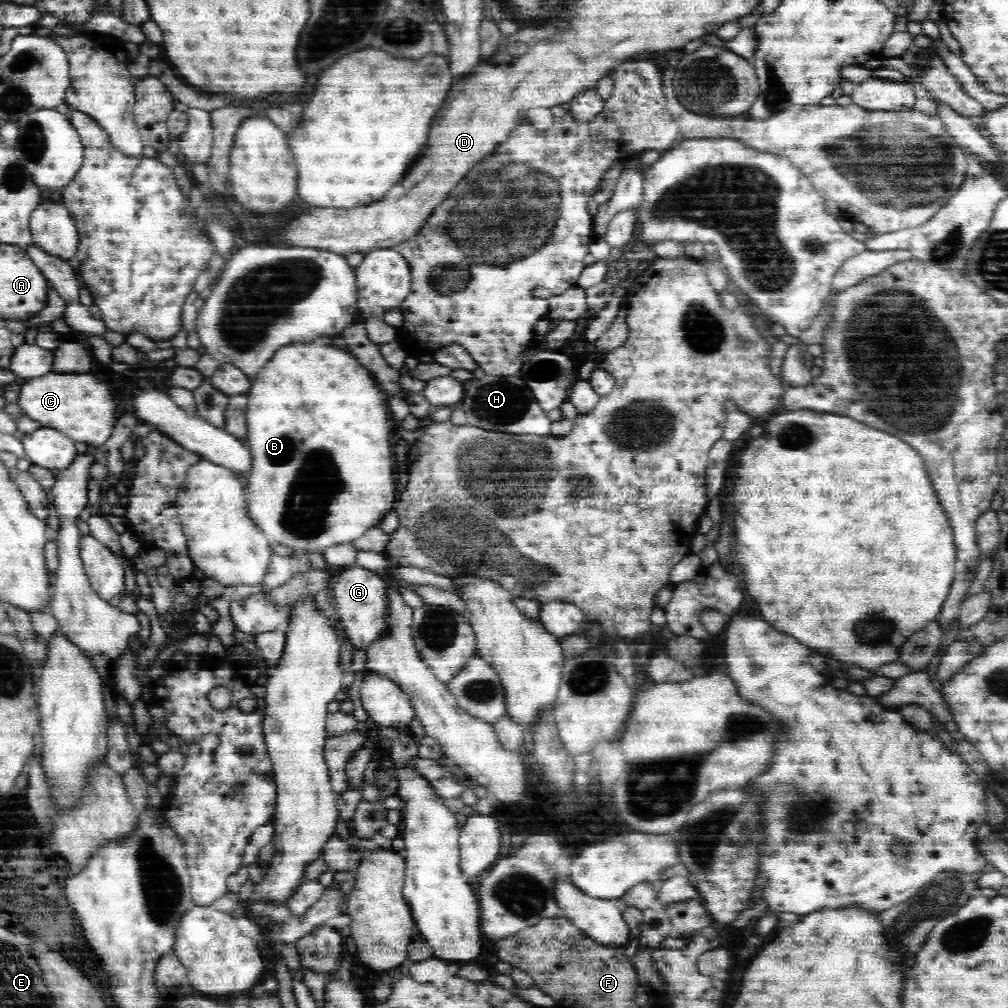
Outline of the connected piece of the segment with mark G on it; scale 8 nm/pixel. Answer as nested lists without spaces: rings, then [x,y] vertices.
[[[356,563],[344,566],[344,570],[340,572],[338,580],[334,586],[334,600],[336,604],[330,606],[330,602],[322,604],[322,618],[325,622],[332,624],[340,624],[344,628],[344,634],[350,638],[350,642],[354,646],[358,646],[360,650],[368,648],[378,636],[390,636],[393,634],[393,626],[390,614],[391,596],[390,589],[387,588],[386,579],[372,570],[366,570],[363,566]]]

